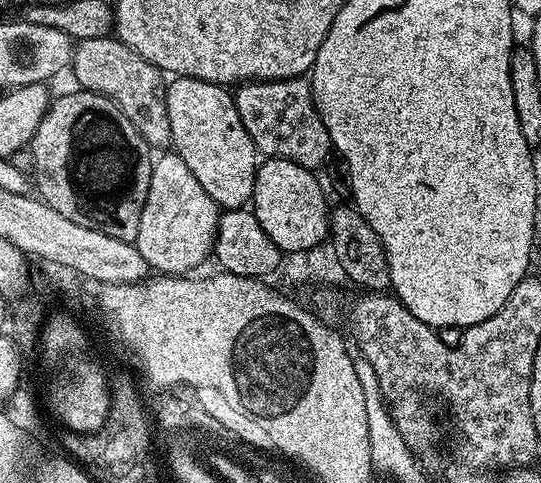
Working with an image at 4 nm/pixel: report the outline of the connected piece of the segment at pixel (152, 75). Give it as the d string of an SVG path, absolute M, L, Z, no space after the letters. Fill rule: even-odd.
M112 34L102 38L86 38L73 47L71 72L83 91L109 96L122 110L122 114L134 122L138 134L142 134L149 148L164 150L171 145L170 119L166 108L166 76L159 68L146 62L142 54Z

